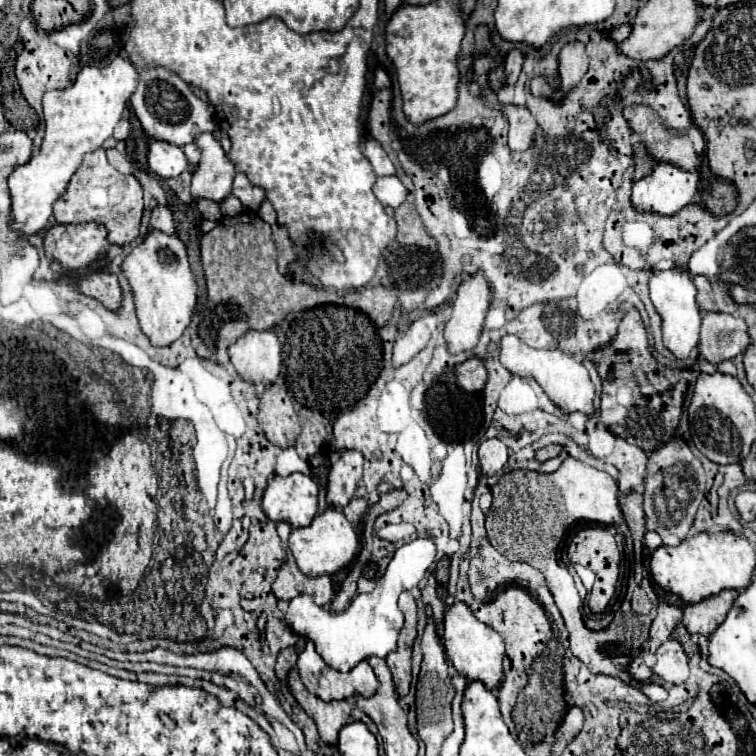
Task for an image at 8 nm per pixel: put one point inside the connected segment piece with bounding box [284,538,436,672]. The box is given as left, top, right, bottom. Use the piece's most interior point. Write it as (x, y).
(370, 626)

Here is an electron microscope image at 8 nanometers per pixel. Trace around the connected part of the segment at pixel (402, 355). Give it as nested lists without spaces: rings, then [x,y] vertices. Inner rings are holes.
[[[428,314],[420,320],[412,322],[412,326],[406,330],[406,334],[396,338],[394,352],[392,352],[394,368],[410,362],[426,346],[428,340],[430,340],[430,334],[436,330],[436,326],[438,326],[436,314]]]

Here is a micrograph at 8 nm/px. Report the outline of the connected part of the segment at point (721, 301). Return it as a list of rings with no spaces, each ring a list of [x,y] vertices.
[[[692,276],[696,288],[698,288],[698,296],[696,296],[696,304],[702,312],[726,312],[732,316],[740,316],[740,306],[734,304],[726,292],[722,288],[712,286],[706,278],[702,276]]]

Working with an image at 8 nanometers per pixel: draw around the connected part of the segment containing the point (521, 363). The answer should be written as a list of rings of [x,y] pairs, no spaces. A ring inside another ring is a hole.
[[[506,334],[502,338],[502,350],[500,350],[500,362],[516,376],[522,378],[534,378],[542,390],[548,394],[548,398],[566,414],[570,412],[582,412],[586,416],[594,414],[592,398],[594,398],[594,384],[588,376],[588,370],[582,362],[574,360],[570,354],[562,350],[536,350],[524,344],[520,338]]]

